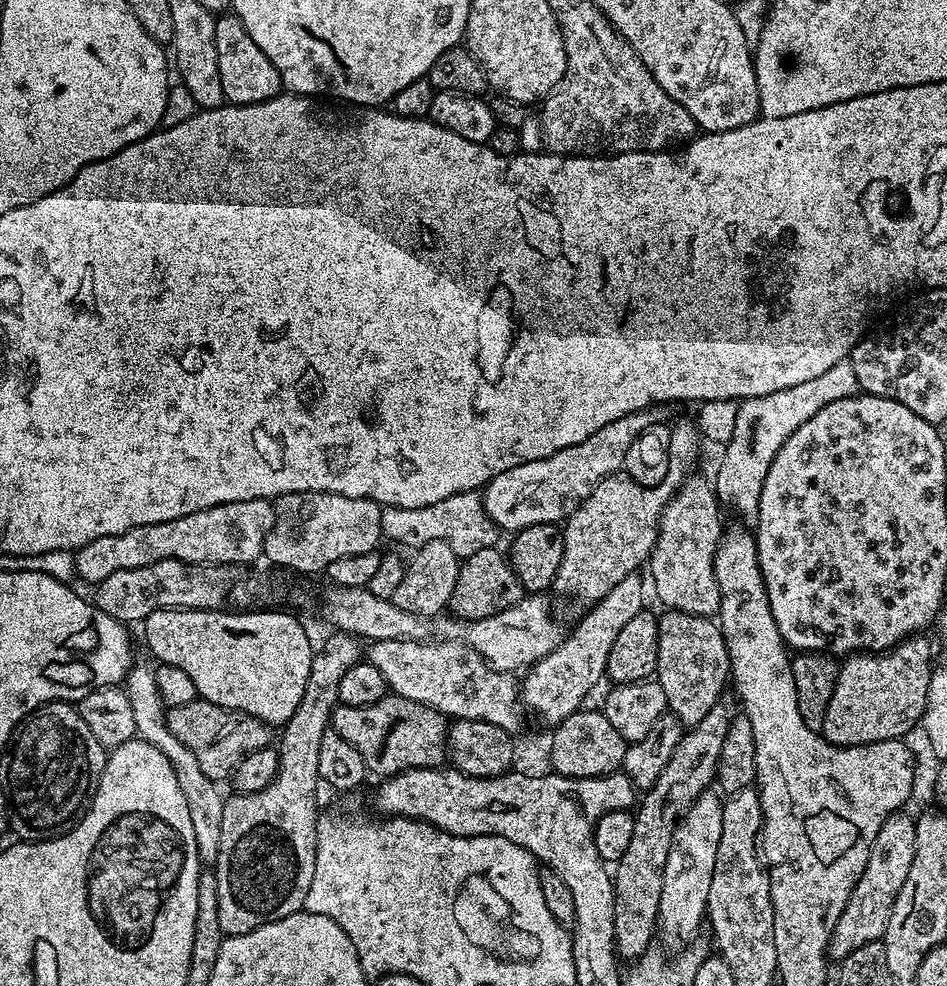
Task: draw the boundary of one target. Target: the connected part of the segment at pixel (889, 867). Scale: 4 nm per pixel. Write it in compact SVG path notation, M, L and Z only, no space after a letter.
M901 810L886 818L882 830L878 830L878 838L874 838L870 846L866 870L862 870L862 878L858 878L828 943L828 954L833 961L845 960L858 946L866 946L884 935L890 922L890 910L894 910L894 898L898 898L898 890L902 890L902 882L906 882L906 874L910 874L910 862L914 862L916 821L906 813Z

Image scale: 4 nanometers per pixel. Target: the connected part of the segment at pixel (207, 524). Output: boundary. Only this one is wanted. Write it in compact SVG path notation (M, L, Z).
M272 500L226 502L222 506L186 514L186 518L174 518L170 522L138 526L122 534L94 538L94 542L75 549L76 576L84 579L89 586L95 586L101 580L110 578L114 570L150 566L163 560L181 560L205 566L252 564L261 559L266 534L270 534L274 526L275 513Z

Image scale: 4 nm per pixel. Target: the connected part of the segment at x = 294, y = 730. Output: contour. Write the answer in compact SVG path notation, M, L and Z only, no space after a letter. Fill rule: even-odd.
M339 630L333 631L333 636L328 636L324 640L324 645L317 647L312 654L310 662L310 678L306 678L306 691L302 693L302 702L298 702L298 710L294 710L294 714L282 726L284 737L281 738L280 744L278 740L278 751L280 753L280 761L278 762L278 770L276 777L270 782L270 786L266 786L266 790L258 790L257 792L241 792L232 794L224 801L224 809L222 810L222 842L218 846L218 858L214 865L214 871L218 878L218 922L222 922L222 930L225 936L237 936L238 934L250 934L250 930L258 930L258 926L266 926L266 922L274 922L278 918L286 918L290 914L301 911L304 908L304 899L310 890L310 882L314 882L314 862L316 861L316 826L318 823L318 811L316 812L316 791L322 788L320 779L320 771L318 770L318 754L322 750L322 734L330 731L330 721L332 711L340 703L338 698L338 682L342 682L342 678L346 674L346 670L350 670L350 666L361 663L362 647L361 641L357 637L351 636L349 632Z

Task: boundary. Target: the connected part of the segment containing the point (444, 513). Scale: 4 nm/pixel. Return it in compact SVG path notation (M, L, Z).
M479 491L454 494L421 508L385 507L380 513L380 531L383 539L405 544L411 550L418 550L426 542L446 542L458 557L478 554L478 550L493 547L497 543L498 529L492 519L484 513L482 496Z

